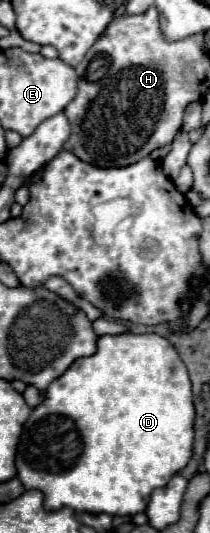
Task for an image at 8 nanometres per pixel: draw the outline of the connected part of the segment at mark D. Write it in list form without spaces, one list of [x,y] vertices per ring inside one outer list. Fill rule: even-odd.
[[[131,332],[99,336],[97,352],[73,362],[69,372],[47,388],[45,400],[33,408],[17,450],[17,476],[25,488],[43,492],[47,510],[71,508],[89,514],[135,516],[145,512],[155,488],[165,486],[173,474],[189,464],[193,456],[193,424],[191,380],[167,338]]]

